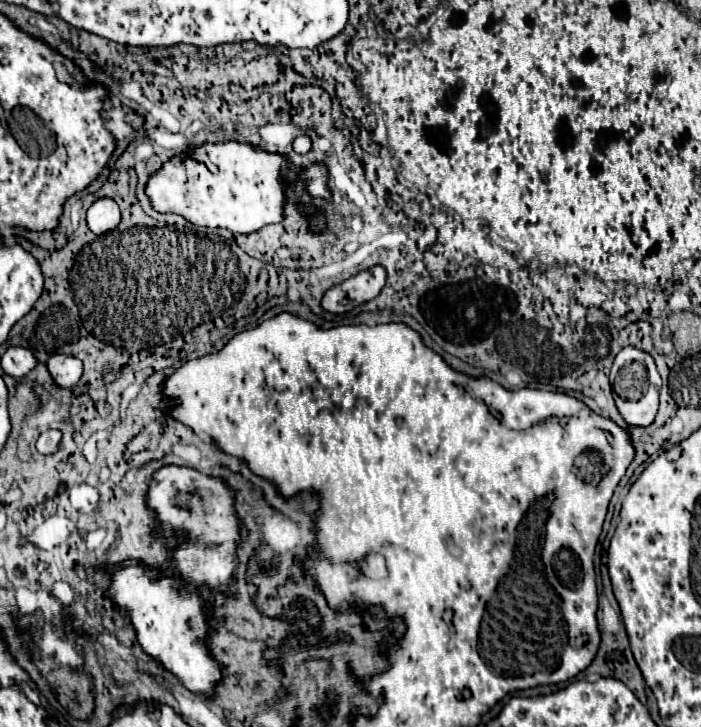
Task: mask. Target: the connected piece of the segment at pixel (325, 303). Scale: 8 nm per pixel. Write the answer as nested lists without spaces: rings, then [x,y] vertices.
[[[379,265],[371,267],[369,271],[361,271],[355,277],[331,287],[323,295],[321,307],[333,315],[353,311],[355,307],[375,299],[385,285],[385,279],[387,279],[387,273]]]

